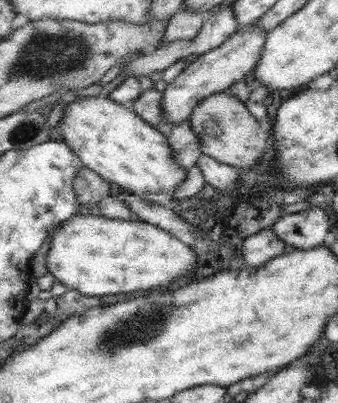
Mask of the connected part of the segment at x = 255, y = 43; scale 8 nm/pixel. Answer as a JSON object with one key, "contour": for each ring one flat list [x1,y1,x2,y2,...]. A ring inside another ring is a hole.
{"contour":[[246,24,238,28,226,41,218,47,198,56,193,63,188,64,180,75,161,88,160,110,164,110,164,122,176,125,186,120,196,107,196,103,208,95,224,92,233,83,243,81,246,75,252,73,252,67,260,60,261,49,264,46,264,37,267,31,262,26]]}

